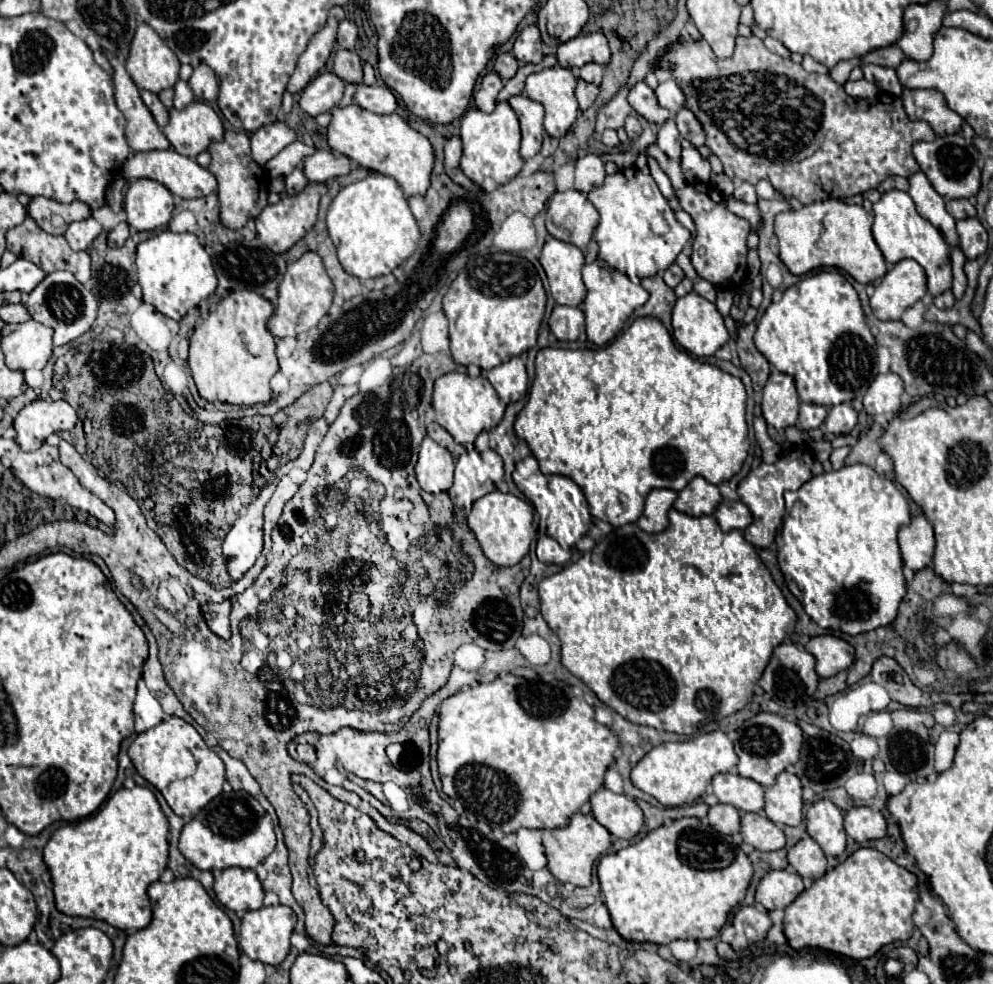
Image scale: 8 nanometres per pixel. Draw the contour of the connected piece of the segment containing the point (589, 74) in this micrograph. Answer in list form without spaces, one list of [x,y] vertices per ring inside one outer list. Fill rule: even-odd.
[[[591,62],[591,64],[585,64],[583,68],[581,68],[581,78],[585,80],[585,82],[591,82],[591,84],[601,84],[601,76],[603,76],[603,66],[601,64],[595,64],[595,62]]]

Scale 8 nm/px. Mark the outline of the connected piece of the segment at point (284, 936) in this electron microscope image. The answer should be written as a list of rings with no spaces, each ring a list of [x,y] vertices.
[[[267,906],[267,908],[259,908],[259,910],[249,910],[243,920],[241,920],[241,932],[239,932],[239,948],[245,956],[249,956],[251,960],[259,960],[263,964],[271,964],[271,966],[279,966],[285,956],[289,954],[289,938],[293,934],[293,926],[295,926],[295,912],[289,906]]]

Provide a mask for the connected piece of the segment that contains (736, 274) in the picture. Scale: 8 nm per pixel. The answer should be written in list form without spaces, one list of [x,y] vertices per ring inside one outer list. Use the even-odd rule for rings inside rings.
[[[687,184],[683,190],[677,192],[681,208],[693,218],[697,234],[693,238],[693,254],[691,264],[697,274],[709,280],[715,286],[741,286],[747,278],[747,234],[749,222],[733,212],[729,212],[723,196],[709,188],[707,184]]]

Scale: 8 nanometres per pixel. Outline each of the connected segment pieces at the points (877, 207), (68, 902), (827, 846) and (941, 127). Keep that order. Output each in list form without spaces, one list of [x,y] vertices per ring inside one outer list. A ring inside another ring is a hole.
[[[901,190],[885,192],[881,200],[873,204],[873,214],[875,214],[873,238],[881,248],[885,262],[895,264],[903,258],[917,260],[927,274],[927,292],[933,298],[951,288],[951,256],[949,256],[951,248],[943,240],[941,232],[929,220],[917,214],[915,204],[907,192]]]
[[[135,786],[131,790],[119,788],[105,802],[105,808],[101,808],[93,816],[57,828],[43,848],[43,860],[51,872],[57,910],[69,916],[97,918],[109,922],[119,930],[145,928],[151,922],[147,886],[157,882],[163,870],[167,868],[167,834],[169,822],[163,816],[155,794],[145,786]]]
[[[827,798],[817,800],[809,806],[807,816],[807,834],[821,846],[827,856],[841,856],[845,852],[845,830],[841,810]]]
[[[903,90],[903,106],[911,120],[925,120],[935,130],[935,134],[957,134],[961,132],[963,118],[949,110],[943,94],[935,90]]]

